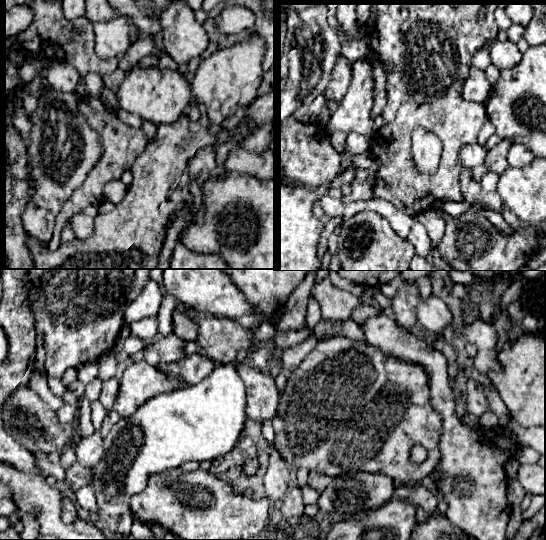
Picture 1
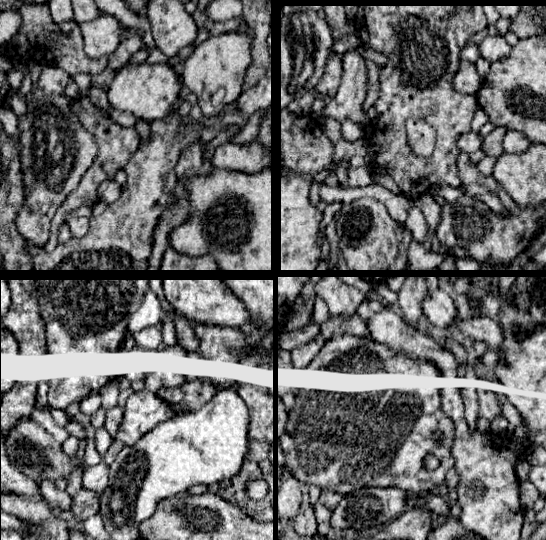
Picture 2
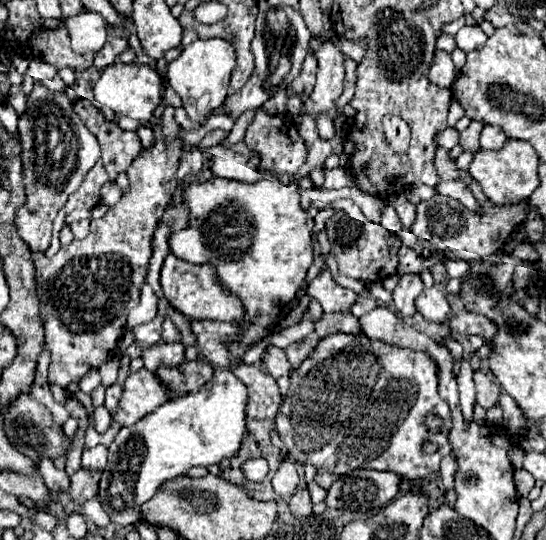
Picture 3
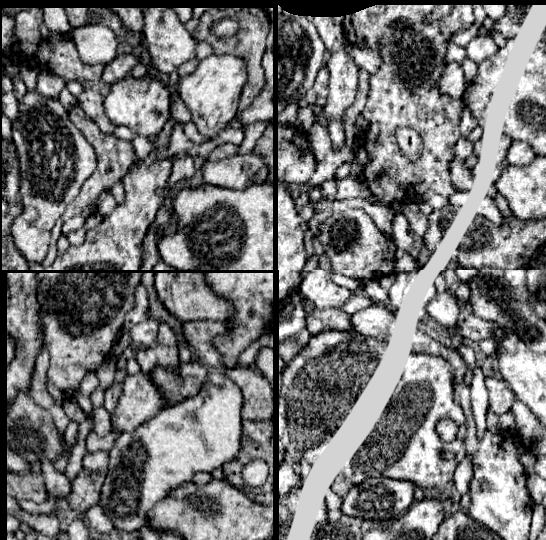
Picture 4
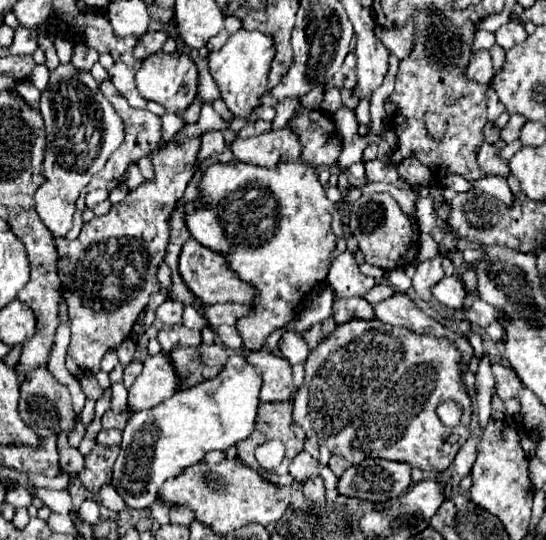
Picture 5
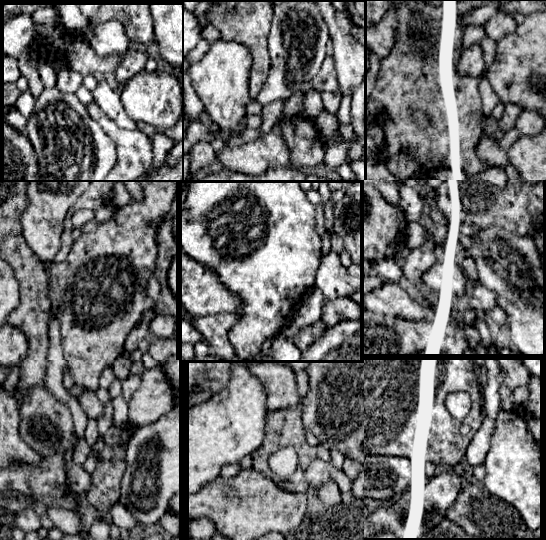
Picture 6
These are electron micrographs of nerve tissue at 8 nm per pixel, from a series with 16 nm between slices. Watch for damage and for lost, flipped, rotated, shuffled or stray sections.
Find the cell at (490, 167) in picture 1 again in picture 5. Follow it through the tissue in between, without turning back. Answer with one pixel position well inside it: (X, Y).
(511, 134)

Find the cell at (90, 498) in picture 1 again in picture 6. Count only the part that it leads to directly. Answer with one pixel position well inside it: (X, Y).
(119, 513)

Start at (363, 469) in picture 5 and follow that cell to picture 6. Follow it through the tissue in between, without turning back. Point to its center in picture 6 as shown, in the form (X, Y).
(381, 477)

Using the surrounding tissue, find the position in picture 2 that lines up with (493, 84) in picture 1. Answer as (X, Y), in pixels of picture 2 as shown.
(484, 76)

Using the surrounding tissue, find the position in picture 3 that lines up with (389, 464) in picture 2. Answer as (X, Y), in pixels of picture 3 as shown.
(385, 447)

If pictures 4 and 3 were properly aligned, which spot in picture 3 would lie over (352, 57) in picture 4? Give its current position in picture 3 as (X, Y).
(339, 47)

